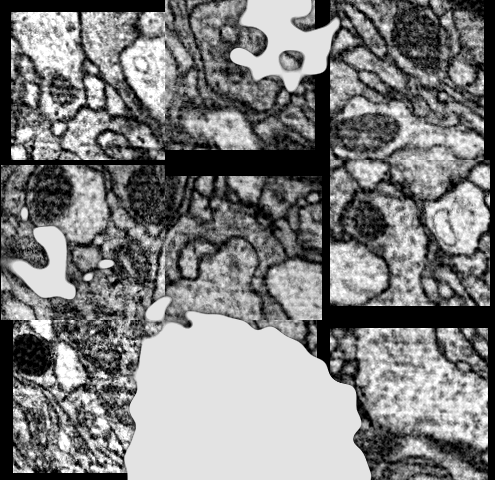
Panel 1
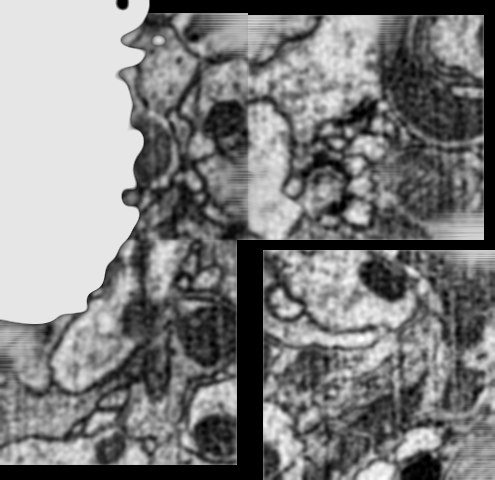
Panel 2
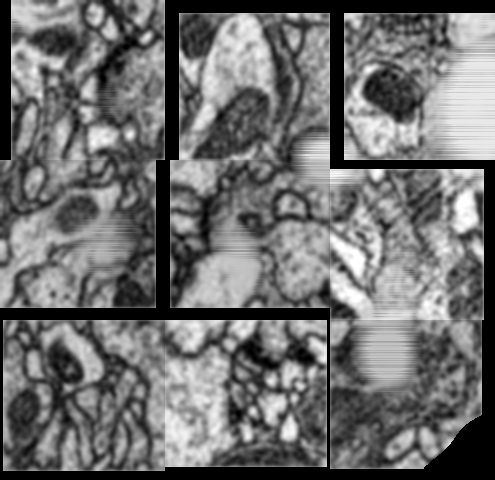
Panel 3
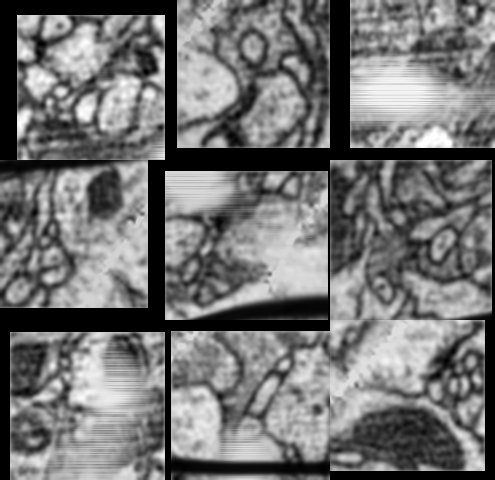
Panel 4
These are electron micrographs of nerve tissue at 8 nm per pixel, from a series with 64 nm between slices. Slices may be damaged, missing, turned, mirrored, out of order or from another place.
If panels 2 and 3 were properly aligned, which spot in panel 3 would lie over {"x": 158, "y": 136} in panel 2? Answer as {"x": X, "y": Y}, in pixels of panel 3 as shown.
{"x": 68, "y": 232}

